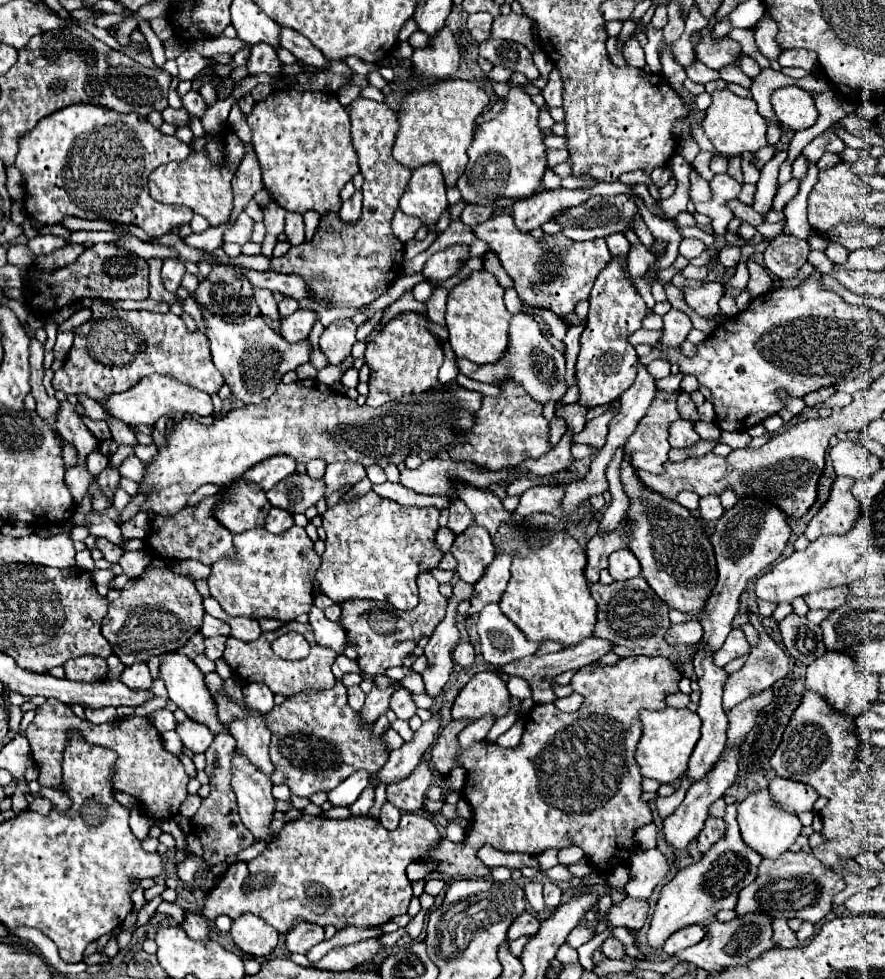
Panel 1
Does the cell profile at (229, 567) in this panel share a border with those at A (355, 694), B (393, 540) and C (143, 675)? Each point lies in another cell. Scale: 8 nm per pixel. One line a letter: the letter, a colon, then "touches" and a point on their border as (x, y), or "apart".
A: apart
B: touches (319, 566)
C: apart

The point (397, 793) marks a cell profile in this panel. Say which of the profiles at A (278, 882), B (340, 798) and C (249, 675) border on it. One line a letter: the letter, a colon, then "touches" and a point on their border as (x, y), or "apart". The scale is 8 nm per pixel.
A: touches (411, 812)
B: apart
C: apart

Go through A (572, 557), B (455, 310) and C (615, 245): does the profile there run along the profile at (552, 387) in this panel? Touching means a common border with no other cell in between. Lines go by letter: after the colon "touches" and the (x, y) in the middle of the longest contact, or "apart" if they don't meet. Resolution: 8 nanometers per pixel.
A: apart
B: touches (498, 359)
C: apart

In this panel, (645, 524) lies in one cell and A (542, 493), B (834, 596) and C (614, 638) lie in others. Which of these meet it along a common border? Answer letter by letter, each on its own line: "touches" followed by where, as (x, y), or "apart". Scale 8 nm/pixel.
A: apart
B: apart
C: touches (654, 591)

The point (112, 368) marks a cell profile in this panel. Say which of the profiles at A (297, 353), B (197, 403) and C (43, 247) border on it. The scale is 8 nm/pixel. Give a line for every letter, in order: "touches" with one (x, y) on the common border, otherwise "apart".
A: touches (212, 359)
B: touches (158, 373)
C: apart

